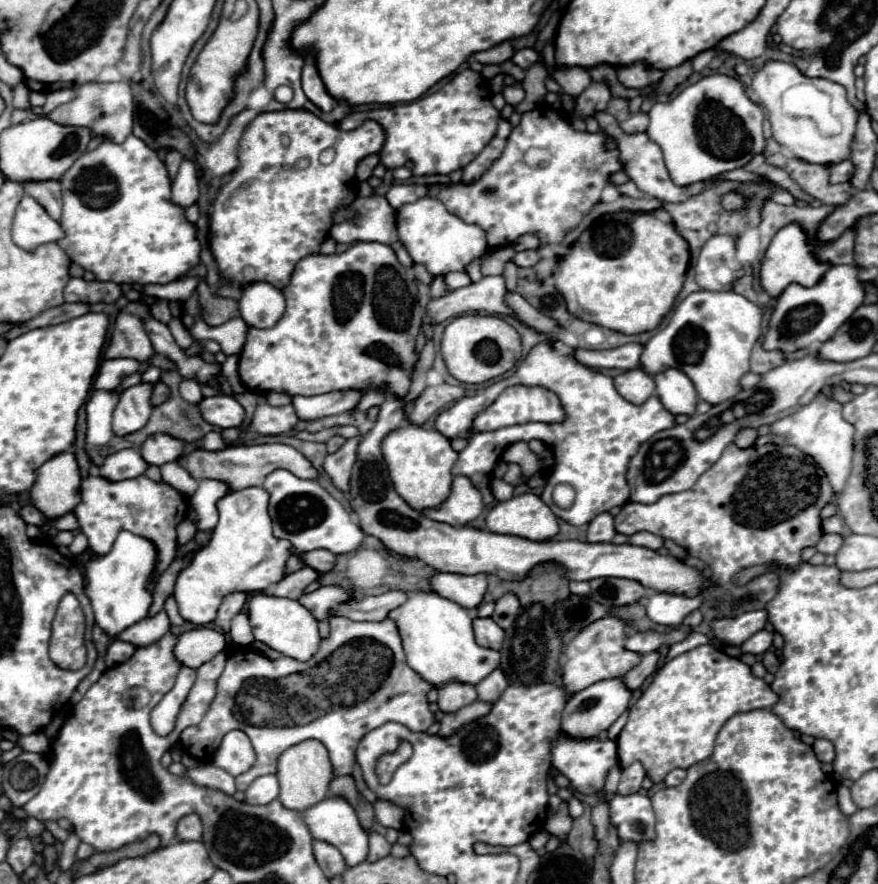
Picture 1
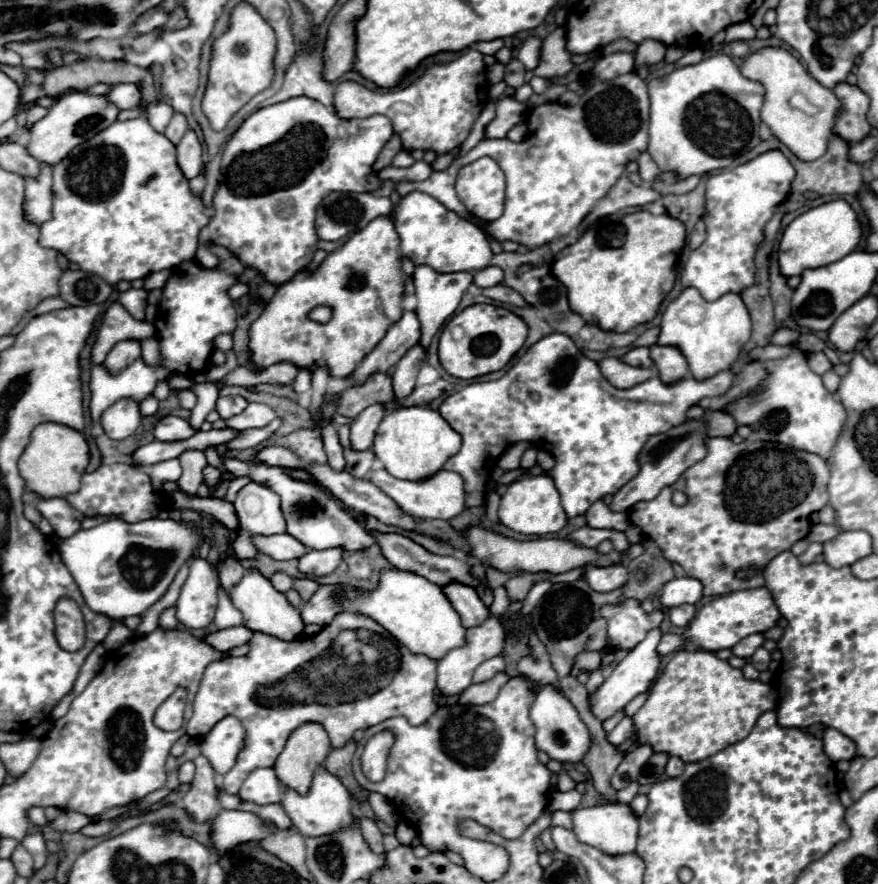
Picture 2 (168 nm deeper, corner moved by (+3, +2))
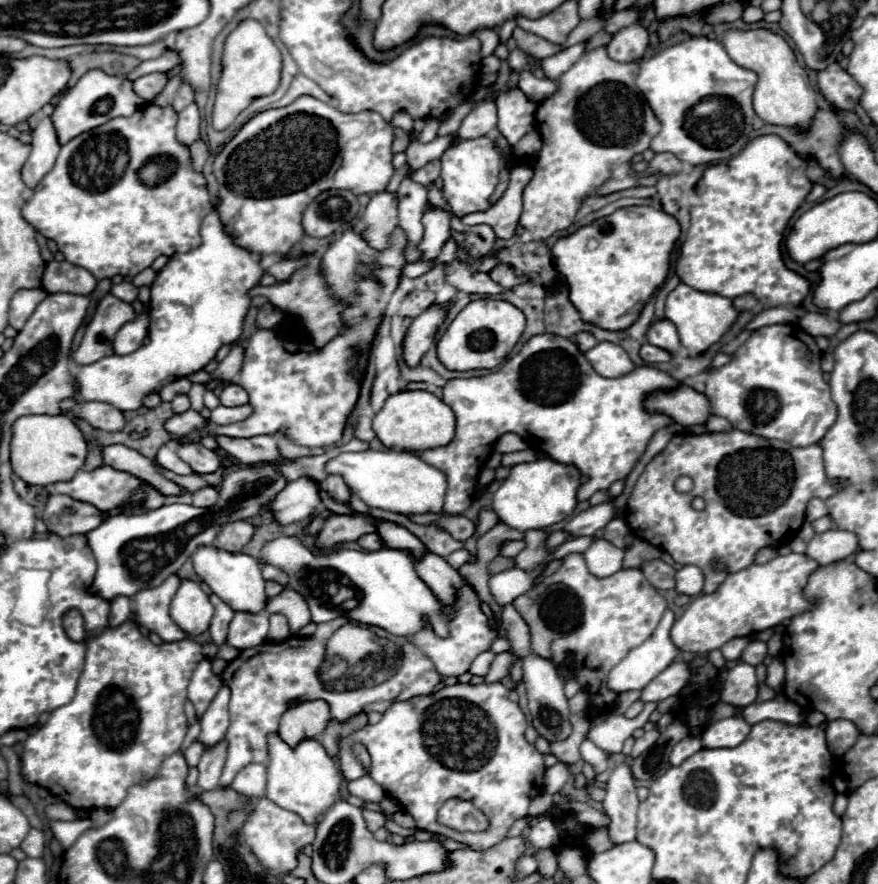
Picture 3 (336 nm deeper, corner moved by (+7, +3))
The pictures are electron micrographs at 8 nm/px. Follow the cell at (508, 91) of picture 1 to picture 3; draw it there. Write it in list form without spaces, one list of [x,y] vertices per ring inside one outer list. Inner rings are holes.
[[[512,50],[510,56],[508,56],[508,64],[510,64],[510,70],[512,72],[522,72],[524,68],[528,68],[528,58],[522,50]]]

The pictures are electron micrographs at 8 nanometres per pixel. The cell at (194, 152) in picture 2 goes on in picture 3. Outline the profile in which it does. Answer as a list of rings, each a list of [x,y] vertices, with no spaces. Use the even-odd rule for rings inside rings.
[[[192,102],[188,108],[184,108],[178,114],[176,138],[180,144],[190,146],[198,140],[198,134],[200,134],[200,112],[198,112],[198,106]]]

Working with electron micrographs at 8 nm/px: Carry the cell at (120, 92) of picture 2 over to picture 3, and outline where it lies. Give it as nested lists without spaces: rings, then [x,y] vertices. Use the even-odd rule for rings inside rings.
[[[156,72],[156,74],[146,74],[146,76],[140,76],[138,80],[132,82],[132,88],[134,92],[142,98],[142,100],[152,100],[156,94],[160,94],[160,90],[166,86],[166,76],[162,72]]]

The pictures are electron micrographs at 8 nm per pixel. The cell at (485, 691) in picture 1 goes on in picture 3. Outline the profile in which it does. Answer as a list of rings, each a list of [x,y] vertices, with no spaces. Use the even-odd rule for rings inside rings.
[[[482,652],[474,662],[472,662],[472,666],[470,666],[470,674],[472,676],[484,676],[488,670],[490,670],[490,664],[492,664],[492,660],[494,660],[494,652]]]

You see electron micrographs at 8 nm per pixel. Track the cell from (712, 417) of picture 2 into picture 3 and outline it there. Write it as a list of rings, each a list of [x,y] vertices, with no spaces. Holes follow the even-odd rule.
[[[678,386],[670,392],[652,394],[646,400],[646,408],[652,412],[668,414],[680,426],[704,426],[710,418],[710,402],[704,394],[688,388]]]

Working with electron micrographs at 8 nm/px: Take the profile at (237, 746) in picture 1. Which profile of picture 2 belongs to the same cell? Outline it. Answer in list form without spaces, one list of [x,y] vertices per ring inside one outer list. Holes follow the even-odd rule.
[[[236,717],[220,719],[212,731],[202,739],[202,755],[210,761],[216,773],[228,773],[234,763],[236,755],[244,745],[244,727]]]

